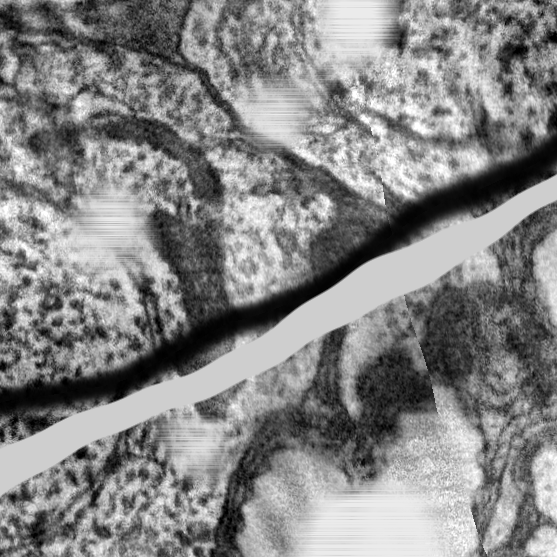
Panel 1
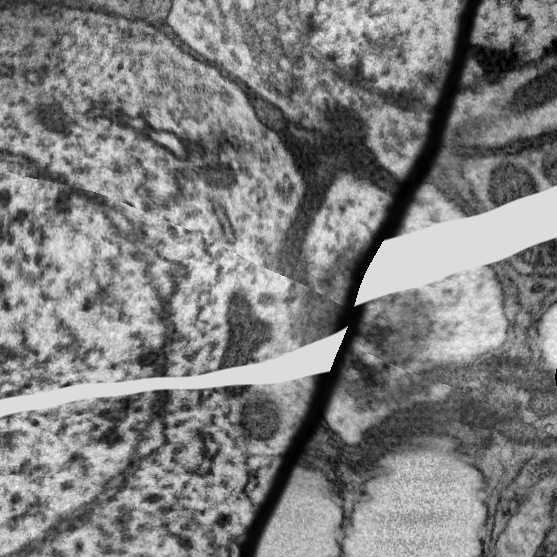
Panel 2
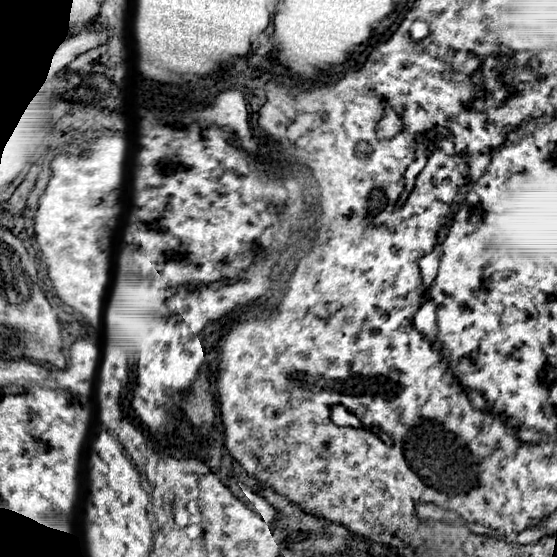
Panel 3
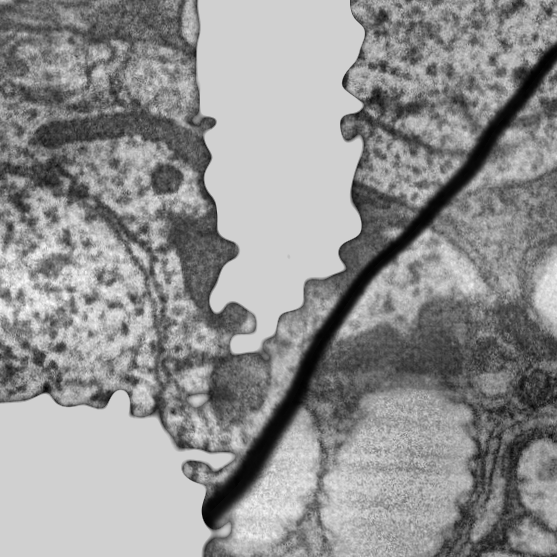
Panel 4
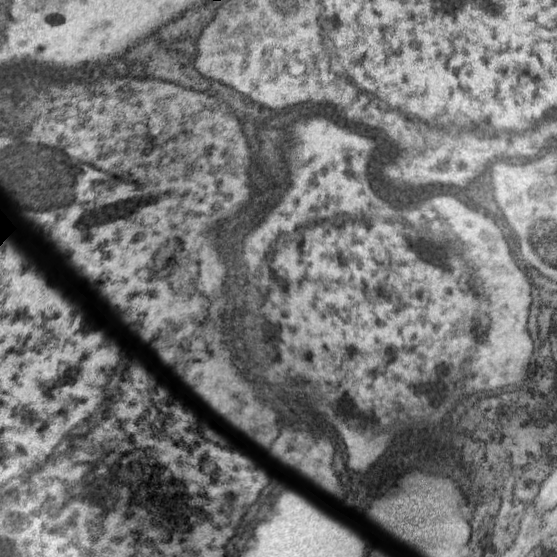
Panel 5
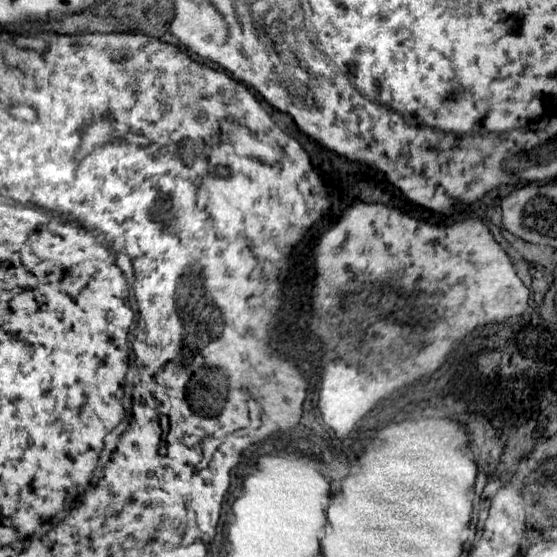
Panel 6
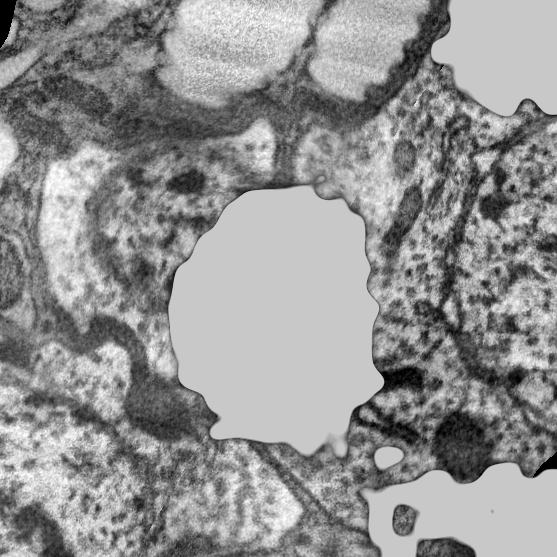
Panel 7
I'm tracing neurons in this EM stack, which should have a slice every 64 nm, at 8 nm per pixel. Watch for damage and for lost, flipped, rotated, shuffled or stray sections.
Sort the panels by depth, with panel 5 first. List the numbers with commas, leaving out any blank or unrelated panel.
5, 3, 7, 2, 6, 1, 4

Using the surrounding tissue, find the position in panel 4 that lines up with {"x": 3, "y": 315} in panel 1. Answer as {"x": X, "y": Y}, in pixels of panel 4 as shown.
{"x": 2, "y": 296}

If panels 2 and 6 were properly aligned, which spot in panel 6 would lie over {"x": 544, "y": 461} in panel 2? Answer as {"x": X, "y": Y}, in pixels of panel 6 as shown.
{"x": 533, "y": 441}

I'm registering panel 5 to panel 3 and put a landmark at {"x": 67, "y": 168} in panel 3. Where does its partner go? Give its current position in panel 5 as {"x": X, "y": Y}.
{"x": 513, "y": 342}

